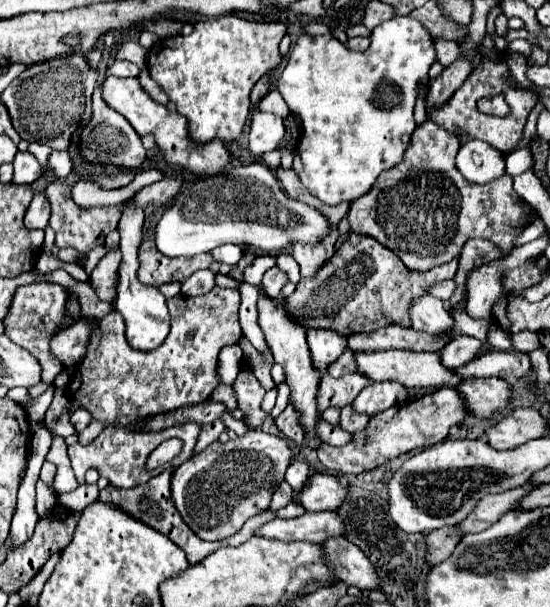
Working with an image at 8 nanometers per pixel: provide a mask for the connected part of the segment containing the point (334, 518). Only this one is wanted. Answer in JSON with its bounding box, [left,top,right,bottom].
[256,511,344,543]

